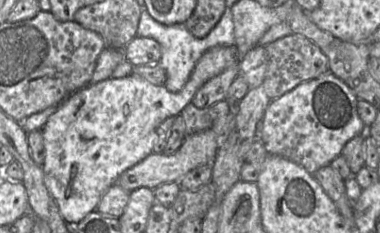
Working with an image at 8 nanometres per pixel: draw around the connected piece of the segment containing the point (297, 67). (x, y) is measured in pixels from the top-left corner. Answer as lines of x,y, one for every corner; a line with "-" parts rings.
290,34
268,43
267,70
261,86
271,100
281,97
302,82
321,77
329,72
328,59
312,41
299,34

